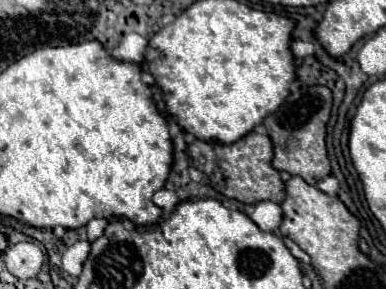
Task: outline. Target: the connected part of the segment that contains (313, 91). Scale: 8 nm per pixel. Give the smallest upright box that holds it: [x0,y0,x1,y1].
[264,86,332,184]

